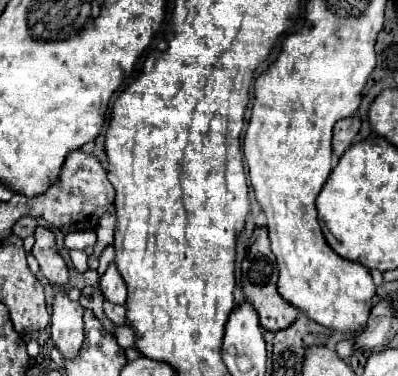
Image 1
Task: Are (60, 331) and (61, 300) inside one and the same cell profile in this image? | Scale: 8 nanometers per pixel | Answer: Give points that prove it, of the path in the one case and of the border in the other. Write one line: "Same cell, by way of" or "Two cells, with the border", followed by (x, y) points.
Same cell, by way of (60, 316)

